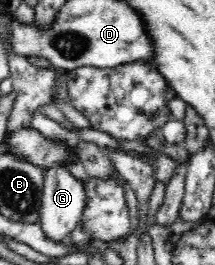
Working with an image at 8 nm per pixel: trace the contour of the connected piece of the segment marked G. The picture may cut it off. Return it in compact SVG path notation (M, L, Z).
M55 167L52 170L45 171L39 221L42 231L45 232L48 239L59 242L62 238L71 234L76 228L77 222L82 220L87 201L88 194L83 179L76 178L63 167Z

